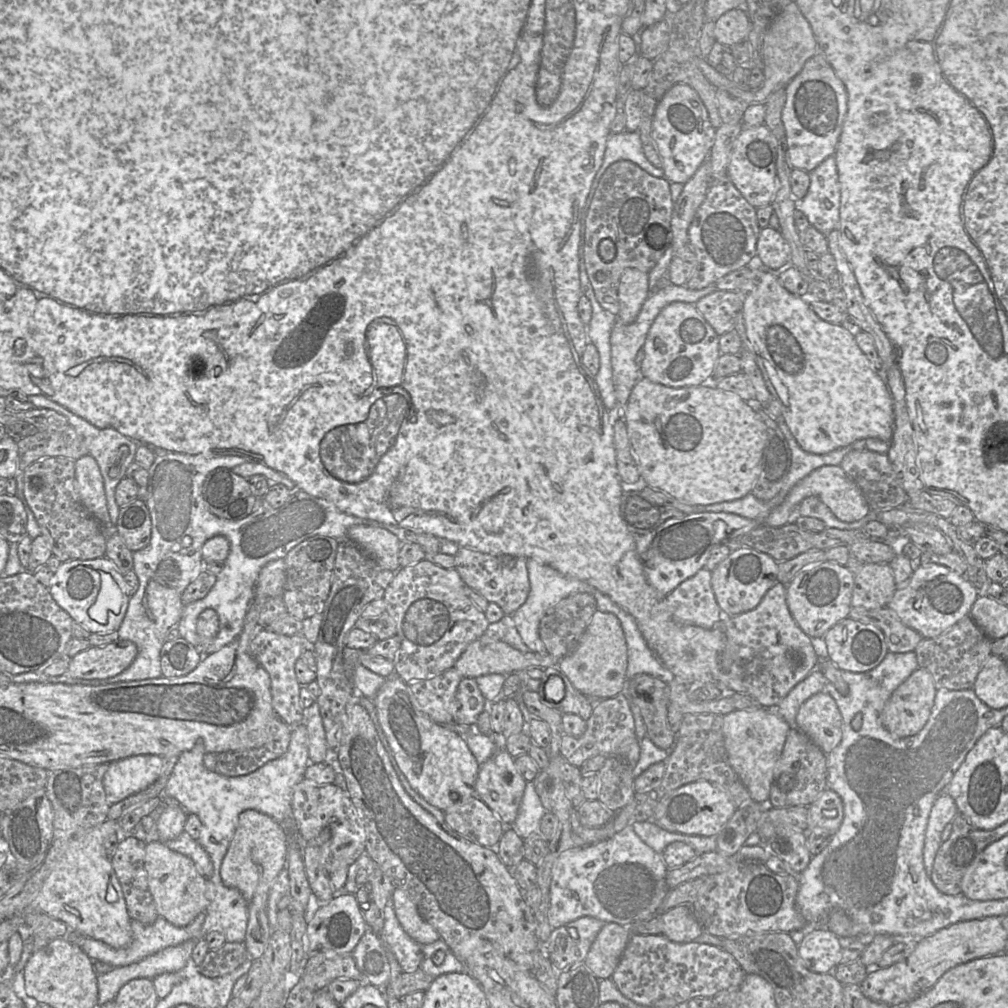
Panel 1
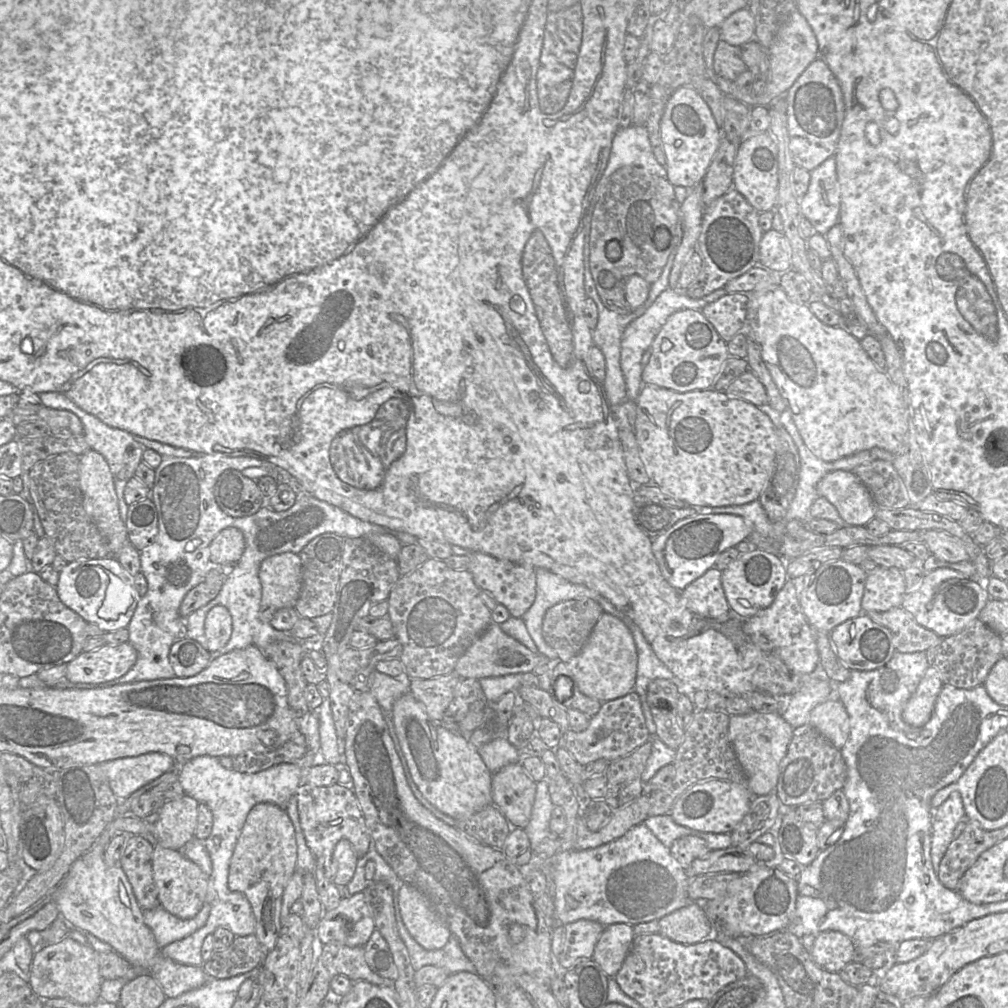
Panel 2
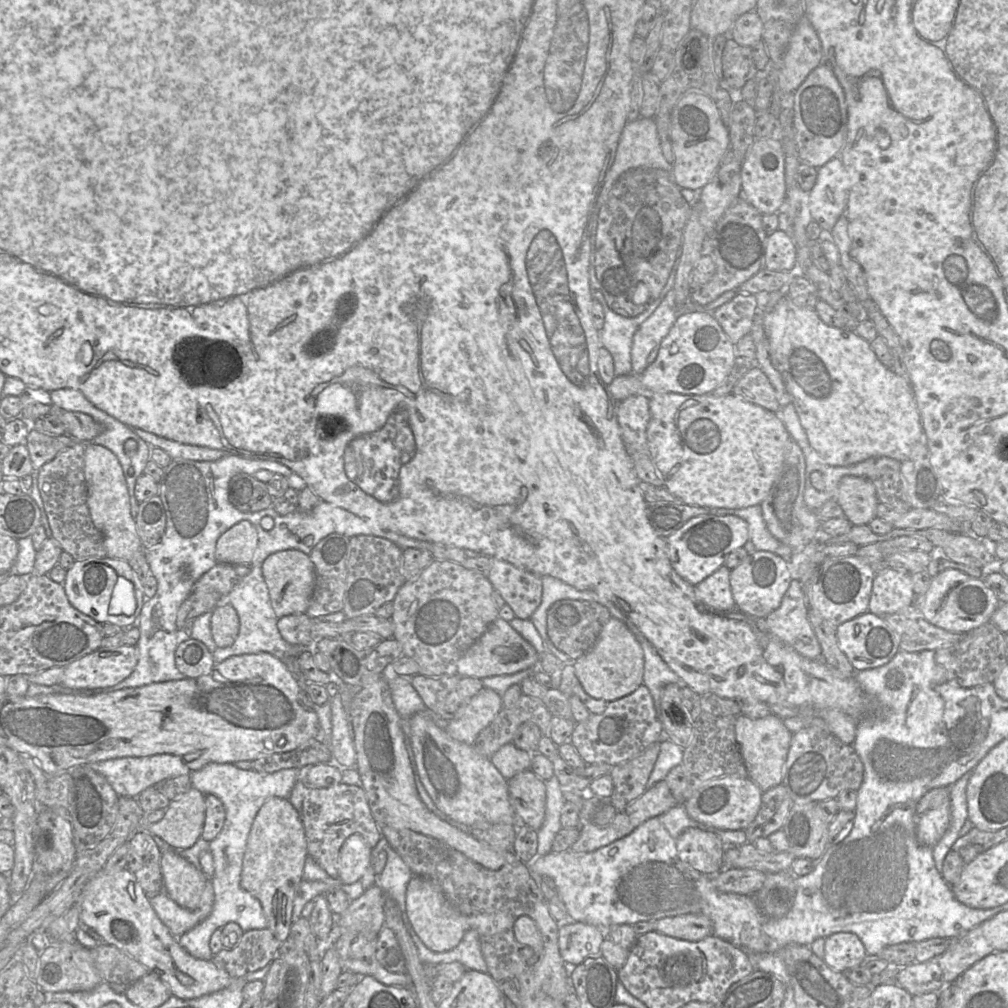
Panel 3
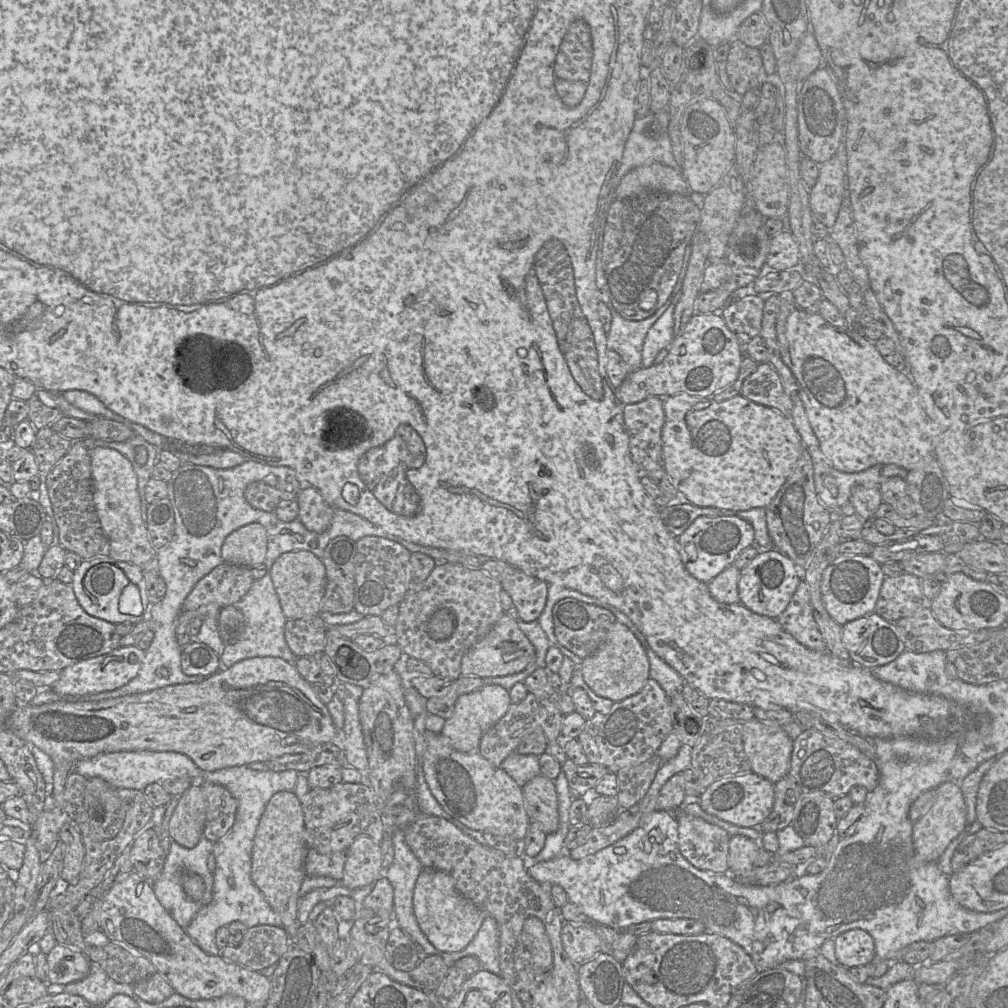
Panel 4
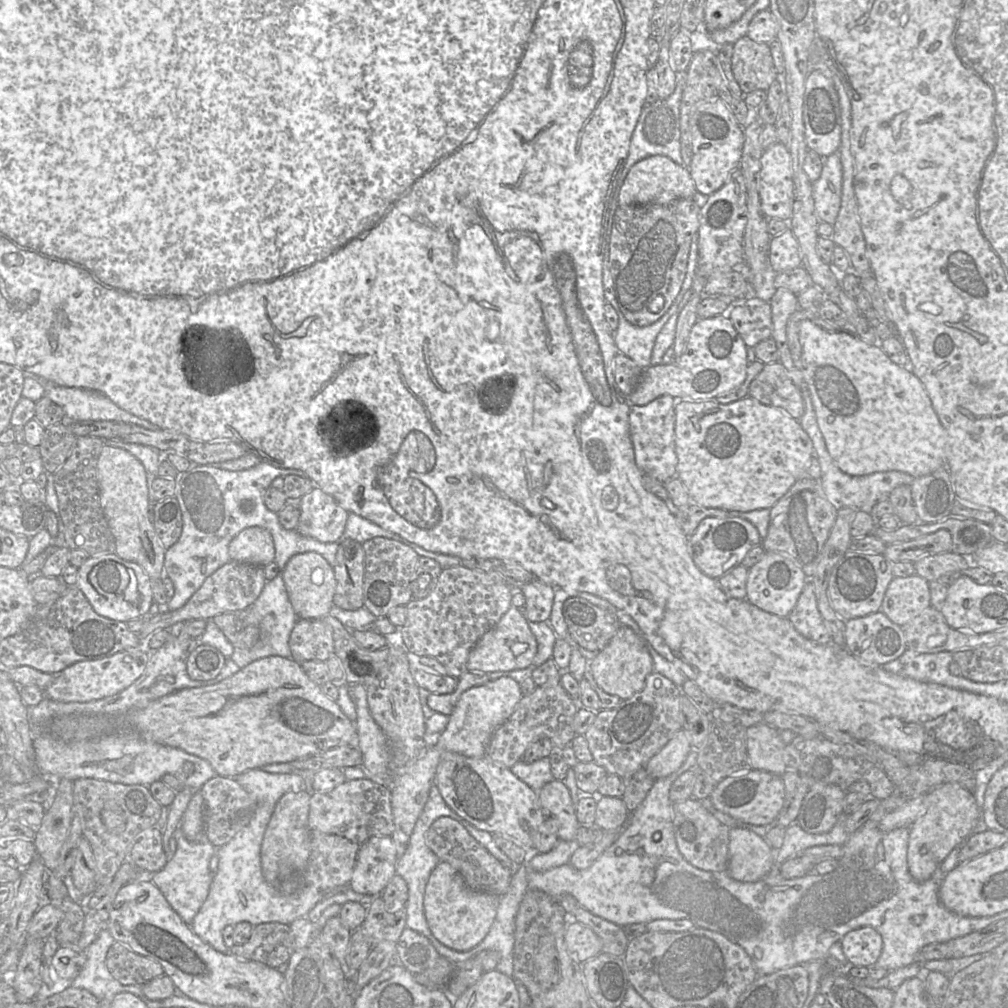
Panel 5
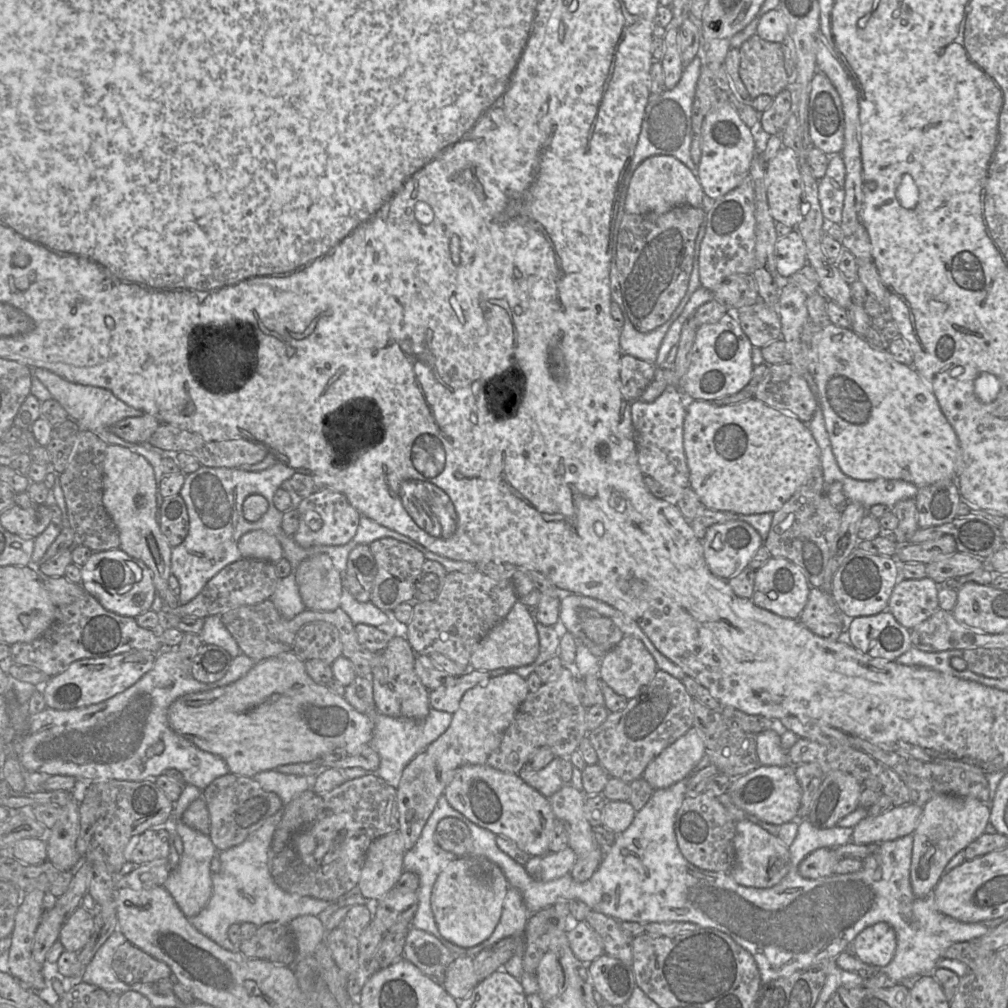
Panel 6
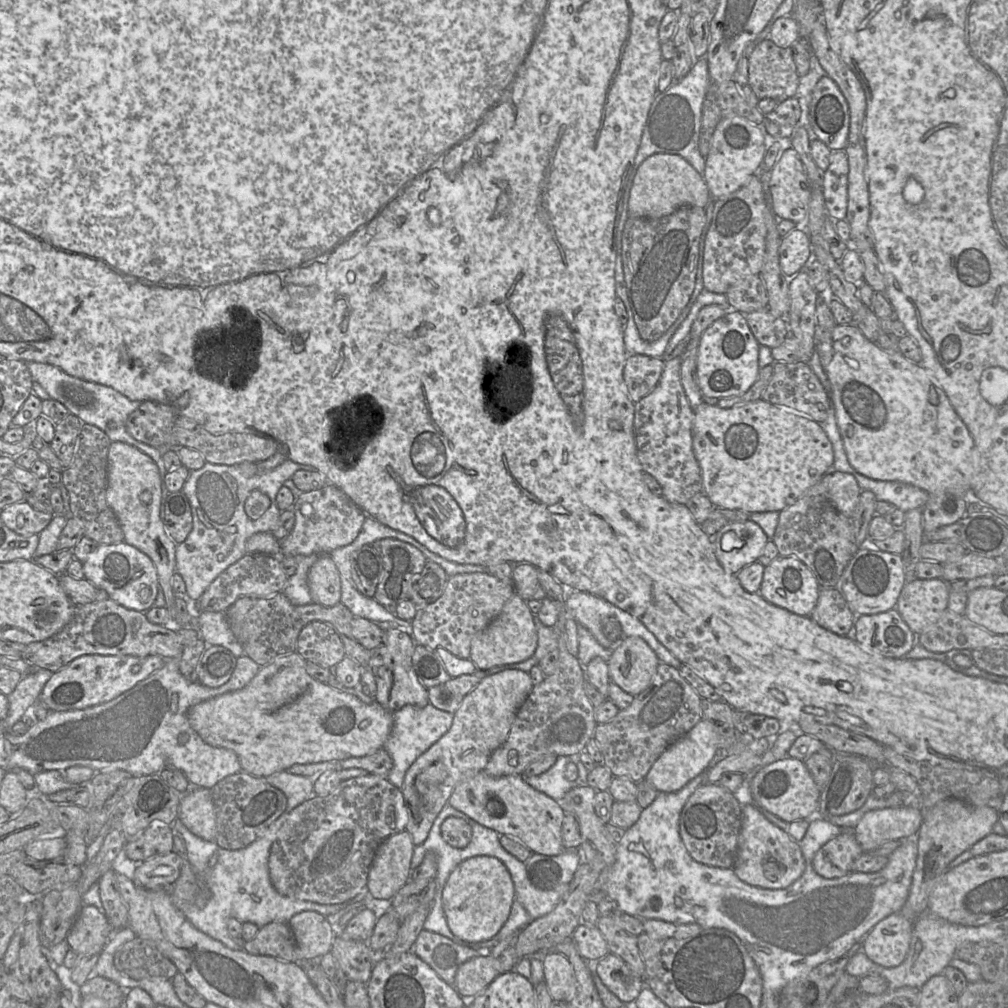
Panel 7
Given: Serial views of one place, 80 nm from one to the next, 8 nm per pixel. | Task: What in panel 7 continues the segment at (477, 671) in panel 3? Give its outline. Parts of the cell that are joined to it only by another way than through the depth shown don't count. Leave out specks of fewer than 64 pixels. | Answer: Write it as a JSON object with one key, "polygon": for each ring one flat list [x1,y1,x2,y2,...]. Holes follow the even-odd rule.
{"polygon":[[514,594,503,606,500,614,471,641,469,659,478,670,487,671,493,667,526,661,535,652,538,642,533,614,518,594]]}

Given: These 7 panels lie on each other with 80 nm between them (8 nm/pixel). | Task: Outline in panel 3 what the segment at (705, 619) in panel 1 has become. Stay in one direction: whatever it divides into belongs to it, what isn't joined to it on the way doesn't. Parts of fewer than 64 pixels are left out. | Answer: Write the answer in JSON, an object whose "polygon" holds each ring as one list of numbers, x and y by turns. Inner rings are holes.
{"polygon":[[725,566,694,585,694,594,696,600,709,610,729,612,736,609,730,587,730,569]]}

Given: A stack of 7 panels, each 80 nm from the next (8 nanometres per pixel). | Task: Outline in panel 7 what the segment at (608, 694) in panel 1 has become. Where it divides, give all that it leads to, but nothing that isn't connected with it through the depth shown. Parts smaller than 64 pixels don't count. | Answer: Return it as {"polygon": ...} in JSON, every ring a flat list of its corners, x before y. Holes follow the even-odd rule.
{"polygon":[[628,637,612,650,607,661,613,683,636,696,652,682,660,661,641,637]]}

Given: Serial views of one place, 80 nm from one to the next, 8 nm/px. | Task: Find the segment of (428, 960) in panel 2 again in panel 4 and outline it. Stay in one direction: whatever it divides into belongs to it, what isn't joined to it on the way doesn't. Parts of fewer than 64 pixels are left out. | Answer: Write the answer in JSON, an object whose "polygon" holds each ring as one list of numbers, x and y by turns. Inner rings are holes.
{"polygon":[[487,915,472,941,460,951,441,951,441,954,435,954,429,952,423,943,420,943,419,941,415,942,422,947,427,956,441,956,447,965,451,966,454,962,465,956,476,956,482,964,482,970,500,975,498,955,499,930,497,922,492,916]]}

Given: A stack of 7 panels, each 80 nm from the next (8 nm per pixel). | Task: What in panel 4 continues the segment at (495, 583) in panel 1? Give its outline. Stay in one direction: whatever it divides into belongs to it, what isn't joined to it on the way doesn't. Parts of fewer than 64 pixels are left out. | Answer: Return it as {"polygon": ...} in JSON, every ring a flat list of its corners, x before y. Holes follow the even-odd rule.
{"polygon":[[517,567,501,578,500,582,518,611,518,620,537,620,547,601,548,583,524,573]]}

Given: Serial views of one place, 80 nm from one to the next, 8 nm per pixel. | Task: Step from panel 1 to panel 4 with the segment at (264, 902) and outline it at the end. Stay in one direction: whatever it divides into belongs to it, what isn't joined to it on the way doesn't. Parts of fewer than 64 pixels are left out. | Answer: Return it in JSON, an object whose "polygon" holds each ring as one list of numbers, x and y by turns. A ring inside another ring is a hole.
{"polygon":[[280,791,268,801,252,847,251,879,287,929,297,921,299,891,306,876,306,830,302,803,294,791]]}

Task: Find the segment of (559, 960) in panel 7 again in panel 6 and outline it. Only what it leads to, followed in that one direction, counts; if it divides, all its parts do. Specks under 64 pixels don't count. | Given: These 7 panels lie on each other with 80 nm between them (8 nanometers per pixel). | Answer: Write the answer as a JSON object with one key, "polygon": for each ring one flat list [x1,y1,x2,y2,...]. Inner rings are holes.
{"polygon":[[547,952,541,958,536,977,538,981,538,993,543,1001,549,1001,562,992,565,976,557,956,553,952]]}

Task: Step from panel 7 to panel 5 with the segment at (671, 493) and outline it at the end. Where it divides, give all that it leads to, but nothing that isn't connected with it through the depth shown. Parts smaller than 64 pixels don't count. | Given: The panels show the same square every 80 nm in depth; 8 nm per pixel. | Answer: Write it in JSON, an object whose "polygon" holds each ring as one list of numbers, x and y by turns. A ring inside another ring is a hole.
{"polygon":[[664,395,643,406,630,405,629,431,636,465,643,475,649,475,660,483,676,477,678,463,675,449,676,402,672,396]]}

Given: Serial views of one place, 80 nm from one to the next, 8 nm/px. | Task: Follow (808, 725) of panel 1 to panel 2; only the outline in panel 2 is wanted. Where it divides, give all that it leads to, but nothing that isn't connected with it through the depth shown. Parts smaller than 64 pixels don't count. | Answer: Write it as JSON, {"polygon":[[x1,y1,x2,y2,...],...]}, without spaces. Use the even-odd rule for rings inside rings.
{"polygon":[[831,698,817,705,810,713,809,724,838,749,849,738,849,715,842,702,837,699]]}

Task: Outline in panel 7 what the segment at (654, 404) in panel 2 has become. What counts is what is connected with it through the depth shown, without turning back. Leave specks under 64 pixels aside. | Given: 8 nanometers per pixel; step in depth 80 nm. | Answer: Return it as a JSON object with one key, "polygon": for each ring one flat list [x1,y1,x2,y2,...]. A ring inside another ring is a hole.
{"polygon":[[757,400,733,408,721,408,716,405,716,401,705,401,694,411,693,451,702,472,703,493,718,508,739,510,746,513,780,512,795,503,809,488,817,484,834,462,833,446,822,426,796,410,784,409,769,402]]}

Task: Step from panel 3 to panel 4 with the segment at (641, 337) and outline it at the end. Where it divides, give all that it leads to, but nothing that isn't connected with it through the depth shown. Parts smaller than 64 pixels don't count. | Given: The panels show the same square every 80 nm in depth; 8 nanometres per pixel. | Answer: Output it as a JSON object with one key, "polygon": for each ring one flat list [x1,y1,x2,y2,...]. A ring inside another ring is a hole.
{"polygon":[[668,306,665,312,649,329,642,348,641,368,651,367,658,353,668,348,674,339,674,309]]}

